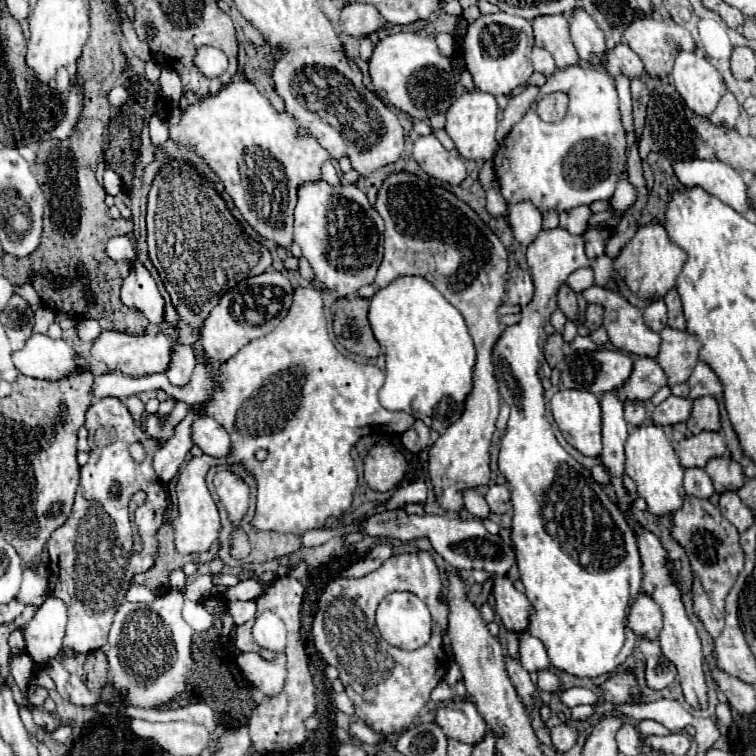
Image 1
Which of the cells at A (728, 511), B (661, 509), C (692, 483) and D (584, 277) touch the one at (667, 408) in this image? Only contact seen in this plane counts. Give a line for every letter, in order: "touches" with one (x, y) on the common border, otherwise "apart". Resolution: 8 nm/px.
A: apart
B: touches (660, 425)
C: apart
D: apart

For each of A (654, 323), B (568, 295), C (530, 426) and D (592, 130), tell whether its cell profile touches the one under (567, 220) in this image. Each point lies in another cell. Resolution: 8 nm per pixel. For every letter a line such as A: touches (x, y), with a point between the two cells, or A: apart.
A: apart
B: apart
C: touches (569, 231)
D: touches (573, 207)

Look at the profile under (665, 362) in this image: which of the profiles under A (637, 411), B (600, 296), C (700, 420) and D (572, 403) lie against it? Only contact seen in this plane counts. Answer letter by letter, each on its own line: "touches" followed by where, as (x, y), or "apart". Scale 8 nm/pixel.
A: apart
B: touches (659, 345)
C: apart
D: apart

